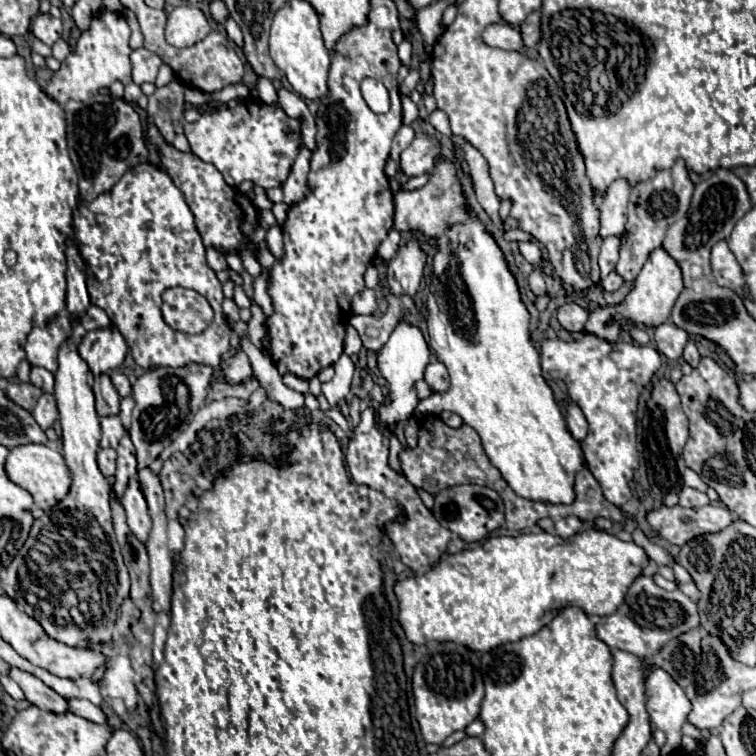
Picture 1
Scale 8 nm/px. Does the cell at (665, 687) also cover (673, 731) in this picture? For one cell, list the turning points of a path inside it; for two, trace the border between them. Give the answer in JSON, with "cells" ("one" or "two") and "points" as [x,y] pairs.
{"cells":"one","points":[[672,709]]}

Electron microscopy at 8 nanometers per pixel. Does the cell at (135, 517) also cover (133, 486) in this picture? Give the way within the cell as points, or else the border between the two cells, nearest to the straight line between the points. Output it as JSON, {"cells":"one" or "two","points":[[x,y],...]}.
{"cells":"one","points":[[129,508]]}

